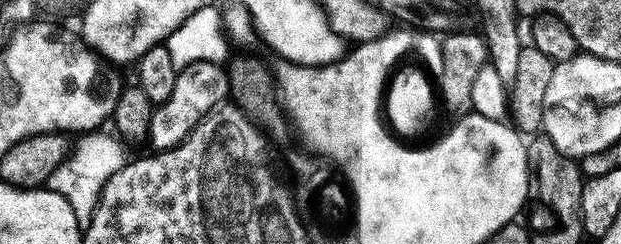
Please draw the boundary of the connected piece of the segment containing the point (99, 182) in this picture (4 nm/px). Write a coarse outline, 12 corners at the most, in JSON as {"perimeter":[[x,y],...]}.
{"perimeter":[[113,132],[73,142],[55,194],[90,224],[108,179],[128,161]]}

